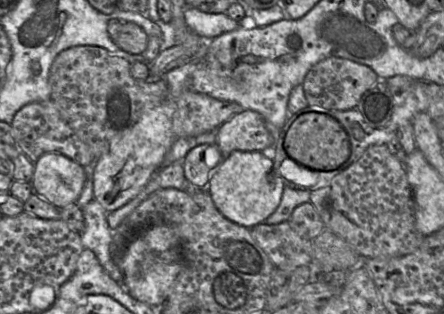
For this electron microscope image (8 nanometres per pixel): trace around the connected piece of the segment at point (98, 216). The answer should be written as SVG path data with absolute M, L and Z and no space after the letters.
M93 198L83 211L85 227L81 232L81 241L85 249L90 249L108 275L118 283L122 283L122 272L112 256L113 231L107 222L107 212Z

